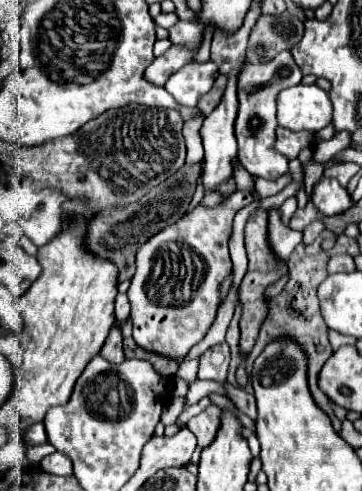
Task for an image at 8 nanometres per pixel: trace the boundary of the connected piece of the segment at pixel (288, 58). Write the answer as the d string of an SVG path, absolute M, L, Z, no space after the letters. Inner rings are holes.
M290 51L278 53L278 57L274 57L274 61L266 63L266 65L246 63L242 67L242 73L238 75L238 101L240 101L240 109L238 109L238 117L236 117L238 159L244 165L244 169L254 177L274 181L288 171L288 157L280 155L274 149L276 129L278 129L276 97L282 89L298 85L300 79L302 79L302 73L300 73L298 65L294 63Z

